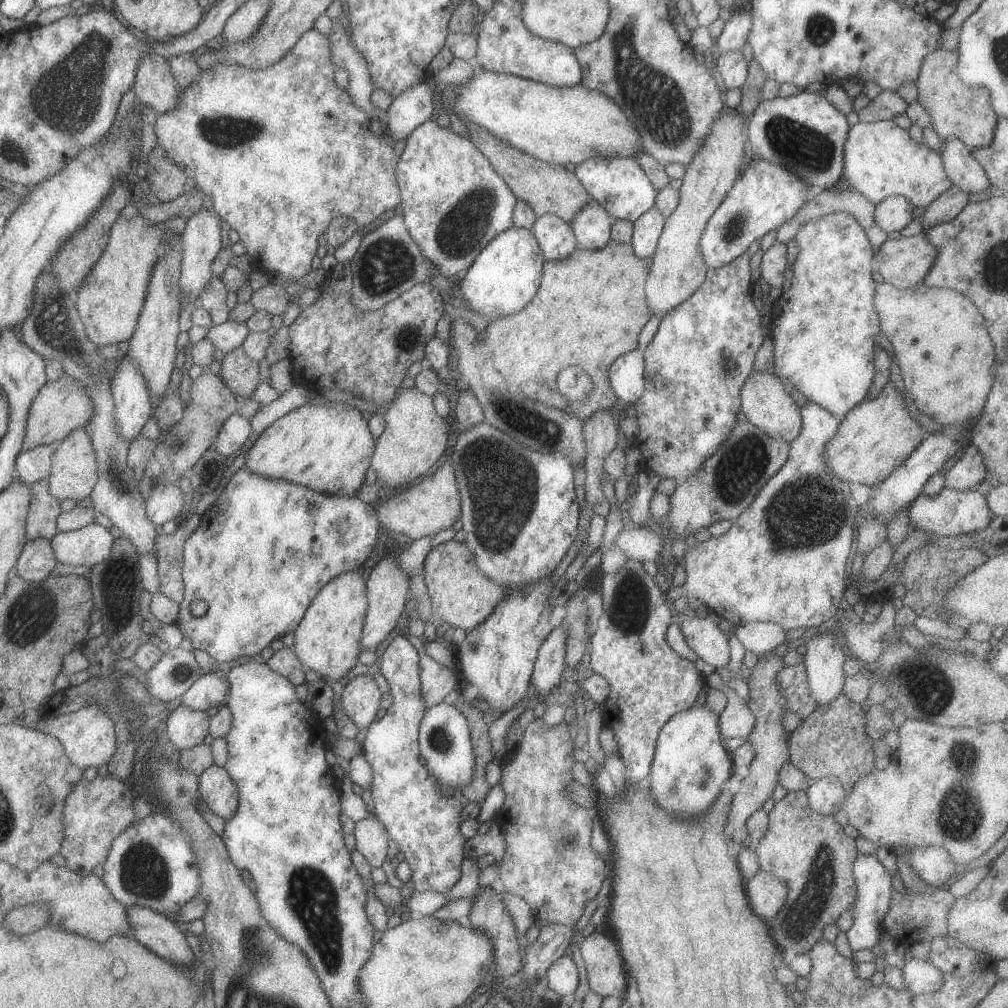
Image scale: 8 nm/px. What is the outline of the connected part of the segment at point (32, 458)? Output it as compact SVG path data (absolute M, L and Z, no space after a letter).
M58 444L40 445L32 450L21 452L15 460L17 480L31 485L36 481L46 481L50 478L52 456Z

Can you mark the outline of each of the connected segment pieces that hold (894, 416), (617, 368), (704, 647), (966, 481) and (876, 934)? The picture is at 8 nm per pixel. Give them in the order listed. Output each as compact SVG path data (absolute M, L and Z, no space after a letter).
M888 381L880 396L866 398L840 421L834 438L828 440L828 446L824 448L824 460L830 472L842 482L872 487L886 480L908 460L928 435L925 428L910 416L903 393Z
M639 349L619 356L609 368L612 390L620 400L631 406L643 395L645 389L644 353Z
M683 617L679 624L684 638L706 664L722 668L730 662L729 637L707 618Z
M970 443L963 452L962 458L957 460L950 470L945 471L945 487L960 491L976 490L986 478L987 466L984 464L984 456L974 443Z
M860 852L853 864L854 880L856 880L856 904L852 910L854 922L852 928L846 932L848 944L853 952L858 950L872 949L875 944L879 944L882 930L882 920L884 914L888 912L892 890L895 890L892 884L891 873L880 863L876 854Z

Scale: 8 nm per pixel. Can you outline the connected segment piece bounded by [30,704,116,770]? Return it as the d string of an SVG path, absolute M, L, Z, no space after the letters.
M90 704L84 706L76 712L60 716L45 716L41 714L40 720L36 722L34 729L46 734L51 734L60 739L66 756L81 769L100 768L102 764L107 764L108 760L116 752L116 731L114 721L111 716L104 712L99 705Z

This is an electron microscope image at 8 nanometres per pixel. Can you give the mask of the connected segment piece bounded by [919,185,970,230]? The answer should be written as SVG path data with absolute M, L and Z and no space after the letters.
M952 185L919 213L924 222L924 230L956 218L970 204L969 198L968 192L960 190L960 186Z

